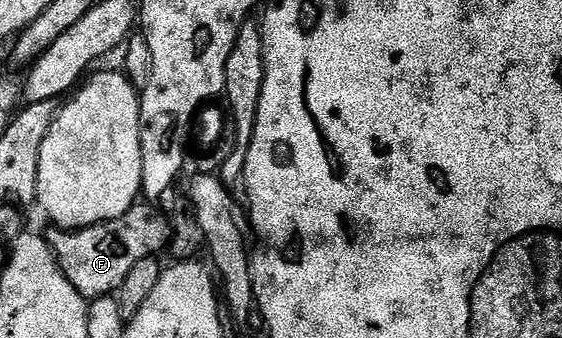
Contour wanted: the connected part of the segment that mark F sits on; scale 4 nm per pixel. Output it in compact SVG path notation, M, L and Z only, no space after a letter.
M134 204L123 216L98 226L88 226L83 230L50 229L47 237L49 247L61 270L78 292L86 298L107 298L116 295L123 280L139 264L139 260L160 255L173 238L174 223L157 211L153 204Z

